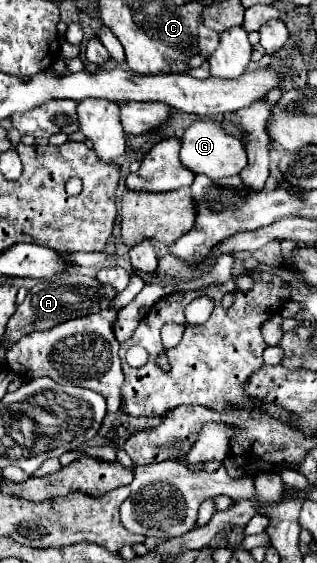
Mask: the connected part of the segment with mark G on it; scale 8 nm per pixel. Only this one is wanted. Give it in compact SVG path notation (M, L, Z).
M196 120L182 136L182 150L180 150L182 164L192 170L194 174L206 174L210 178L224 178L236 176L248 164L246 148L240 138L232 138L218 120Z

